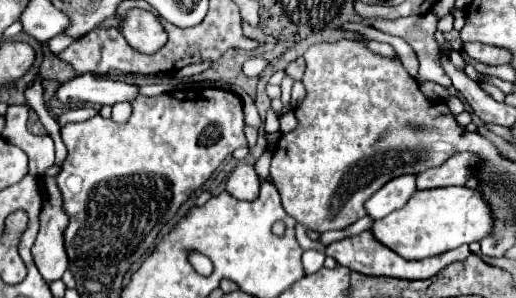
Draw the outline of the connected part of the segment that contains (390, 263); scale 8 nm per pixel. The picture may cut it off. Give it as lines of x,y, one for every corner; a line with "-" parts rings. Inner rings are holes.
363,231
361,235
331,243
325,251
325,255
333,257
339,265
349,267
351,271
363,273
363,275
385,275
385,277
397,277
397,279
429,279
435,273
439,273
443,267
455,263
455,261
463,261
467,255
471,255
467,245
461,245
457,249
451,249
447,253
441,253
437,257
427,257
427,259
419,259
419,261
407,261
403,257
399,257
397,253
393,253
389,247
381,245
369,231

